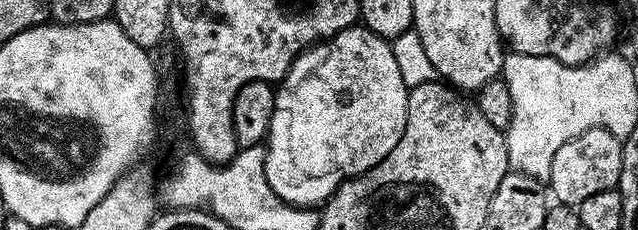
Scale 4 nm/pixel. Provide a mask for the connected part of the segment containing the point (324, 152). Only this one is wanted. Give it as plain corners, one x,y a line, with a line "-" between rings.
354,25
341,30
332,38
322,40
320,43
309,47
308,50
301,52
276,88
275,112
272,114
267,136
267,150
265,152
267,181
271,185
271,189
275,189
277,198
282,199
285,203
291,203
295,207
309,209
314,205
324,204
346,179
351,179
355,175
362,175
363,172
379,165
379,161
383,161
383,157
387,157
387,153
391,153
391,149
395,149
395,145
399,145
399,137
403,137
403,129
407,125
408,100
409,90
403,84
403,77
400,76
399,65
396,64
392,44
379,37
374,31
365,28
364,25

